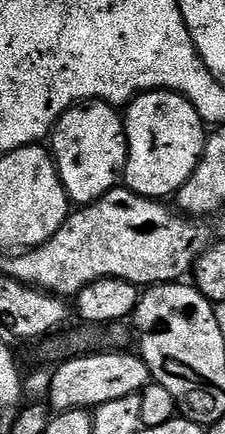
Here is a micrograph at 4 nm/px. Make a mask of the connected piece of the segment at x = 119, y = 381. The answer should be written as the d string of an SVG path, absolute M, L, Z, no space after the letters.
M136 351L93 352L73 354L53 370L48 407L54 413L80 408L92 410L103 402L115 402L119 398L138 395L151 382L149 368Z

